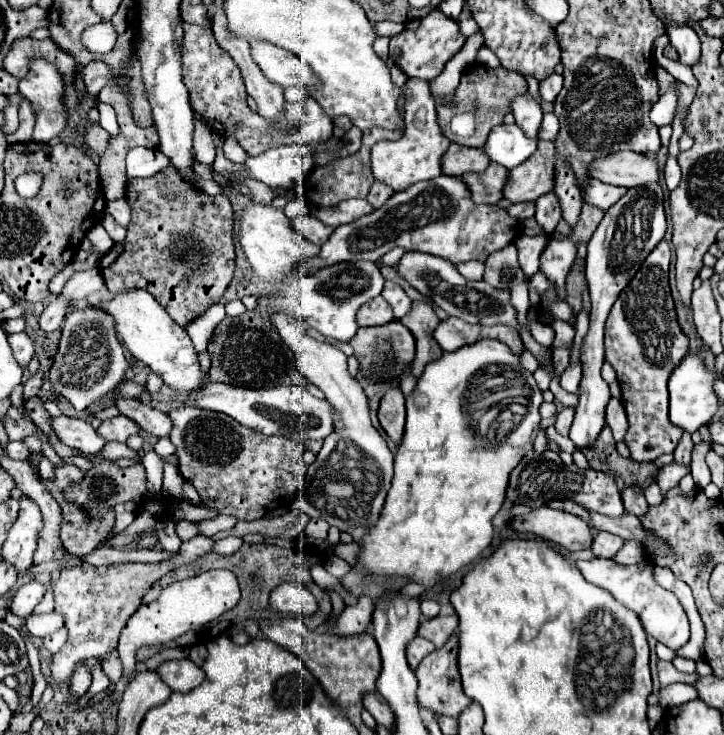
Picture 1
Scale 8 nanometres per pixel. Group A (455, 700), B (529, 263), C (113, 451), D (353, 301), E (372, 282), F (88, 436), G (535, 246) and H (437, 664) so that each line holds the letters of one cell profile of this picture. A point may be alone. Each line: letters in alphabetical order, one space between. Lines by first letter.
A H
B G
C
D E
F

